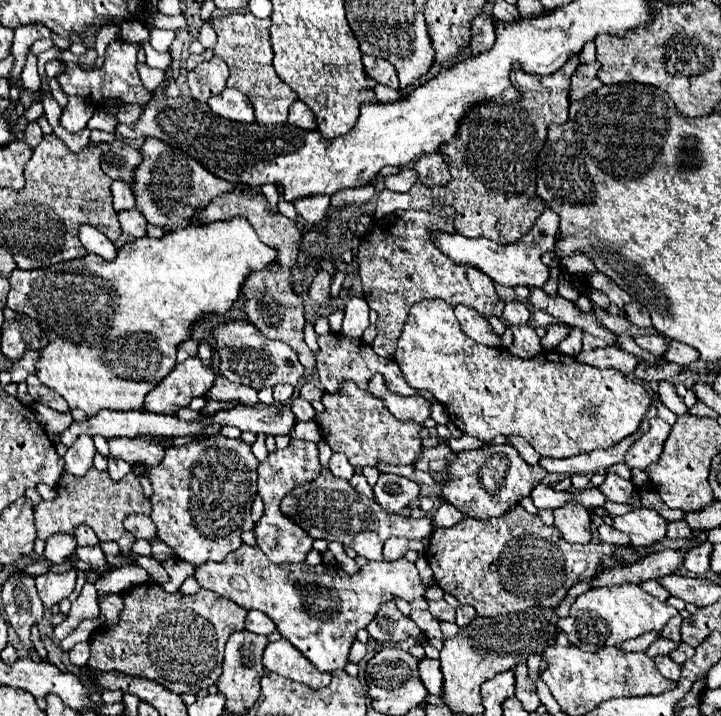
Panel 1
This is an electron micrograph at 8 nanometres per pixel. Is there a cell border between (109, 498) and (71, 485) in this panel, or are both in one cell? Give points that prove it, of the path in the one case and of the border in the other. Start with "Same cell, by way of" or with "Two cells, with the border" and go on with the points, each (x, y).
Same cell, by way of (90, 491)

